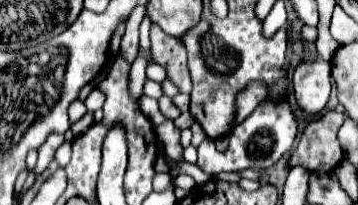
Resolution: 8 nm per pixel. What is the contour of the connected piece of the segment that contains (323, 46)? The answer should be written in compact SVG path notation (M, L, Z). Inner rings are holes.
M322 31L322 33L318 33L316 47L318 47L318 55L320 55L324 61L330 61L332 55L336 53L336 49L340 47L340 43L334 41L334 37L332 37L328 31Z

